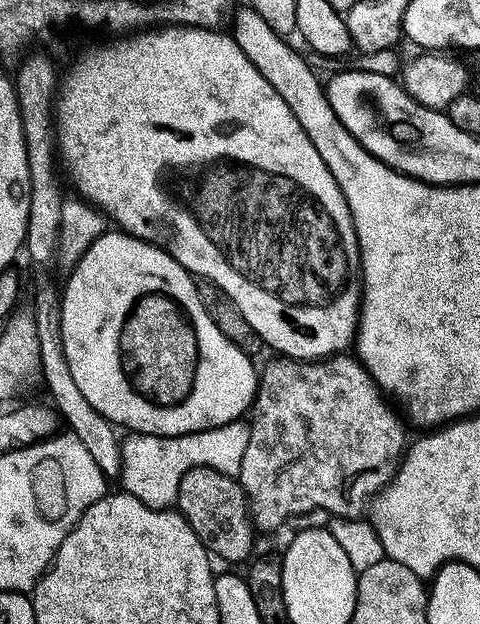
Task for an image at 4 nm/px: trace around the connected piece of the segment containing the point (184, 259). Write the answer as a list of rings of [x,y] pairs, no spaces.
[[[162,28],[159,30],[145,30],[139,34],[129,35],[127,38],[117,39],[115,42],[108,42],[105,48],[90,49],[69,70],[68,77],[65,80],[63,77],[62,80],[62,91],[59,93],[58,103],[54,108],[56,135],[58,137],[58,156],[66,165],[67,175],[68,172],[72,175],[72,180],[76,183],[77,190],[80,191],[77,193],[83,199],[99,208],[117,229],[123,230],[127,235],[138,238],[139,240],[145,240],[147,244],[153,244],[155,248],[161,248],[163,252],[173,256],[191,276],[222,289],[234,302],[234,306],[238,306],[238,310],[242,310],[242,318],[246,318],[246,322],[250,322],[250,326],[254,326],[254,330],[260,336],[261,341],[267,347],[269,344],[276,351],[273,353],[279,354],[281,357],[289,360],[323,362],[335,357],[337,354],[347,353],[355,345],[357,335],[360,331],[360,309],[364,302],[364,282],[360,270],[360,239],[356,233],[354,218],[350,214],[350,206],[346,202],[346,198],[342,194],[342,190],[338,186],[334,174],[330,174],[326,162],[322,162],[322,154],[318,154],[314,142],[310,142],[306,130],[302,130],[302,126],[298,122],[298,118],[294,118],[290,106],[286,106],[286,102],[278,94],[278,90],[274,90],[274,86],[270,86],[270,82],[266,82],[266,78],[262,78],[262,74],[256,69],[254,62],[250,62],[250,58],[246,58],[246,54],[238,46],[236,39],[231,35],[223,36],[224,34],[223,31],[209,30],[207,28]]]

